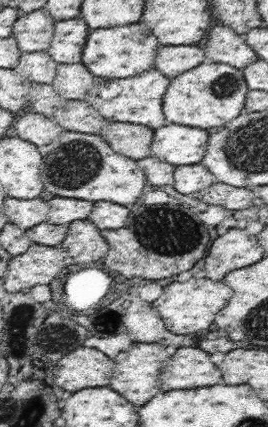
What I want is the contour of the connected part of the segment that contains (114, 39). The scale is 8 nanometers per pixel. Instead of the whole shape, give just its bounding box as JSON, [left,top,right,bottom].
[81,23,160,80]

